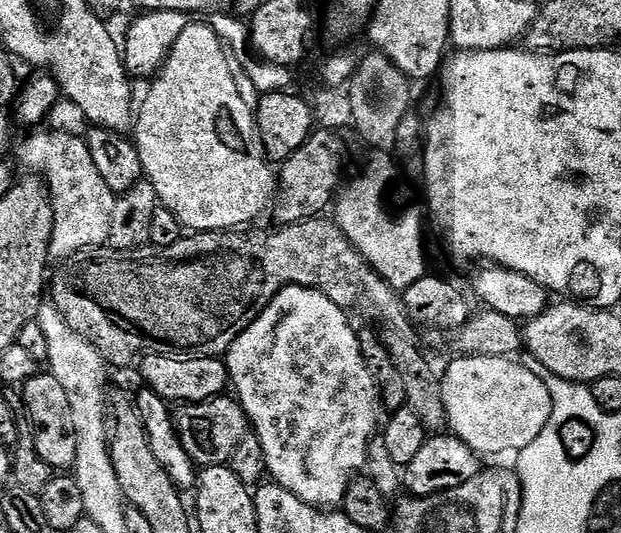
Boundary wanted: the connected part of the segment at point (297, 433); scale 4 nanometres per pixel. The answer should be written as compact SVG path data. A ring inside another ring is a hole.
M288 286L287 288L283 288L280 290L278 294L276 294L271 300L271 304L267 304L267 308L265 311L261 313L257 320L252 322L247 329L241 335L239 335L236 340L231 344L231 348L229 349L228 354L224 355L223 361L229 372L229 380L232 386L232 389L237 389L235 391L235 397L238 402L240 402L241 406L245 409L245 414L249 418L249 424L252 430L252 433L259 440L259 444L263 444L263 456L265 457L265 468L268 474L268 477L272 479L274 483L278 486L282 486L283 488L287 488L289 492L294 494L295 496L299 496L301 500L311 504L312 506L318 508L337 508L342 505L345 501L345 493L347 492L347 488L353 483L354 478L358 477L366 469L368 460L369 460L369 444L373 441L375 435L379 430L379 422L377 426L377 390L379 390L379 383L374 380L371 376L371 372L367 368L367 364L363 360L363 352L361 351L361 340L358 334L358 331L355 329L353 331L353 326L349 323L350 315L346 313L346 311L342 310L341 307L336 306L334 302L325 295L325 293L321 290L312 290L311 288L307 288L306 286Z

